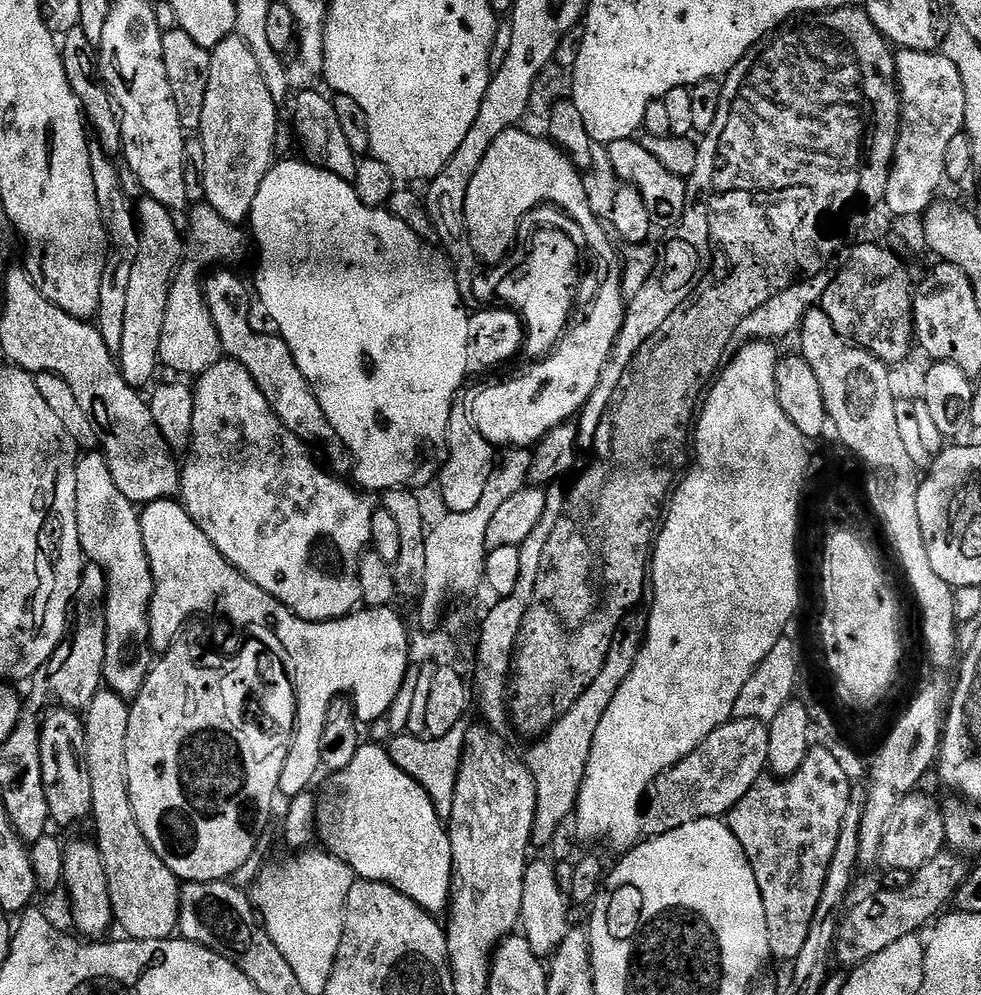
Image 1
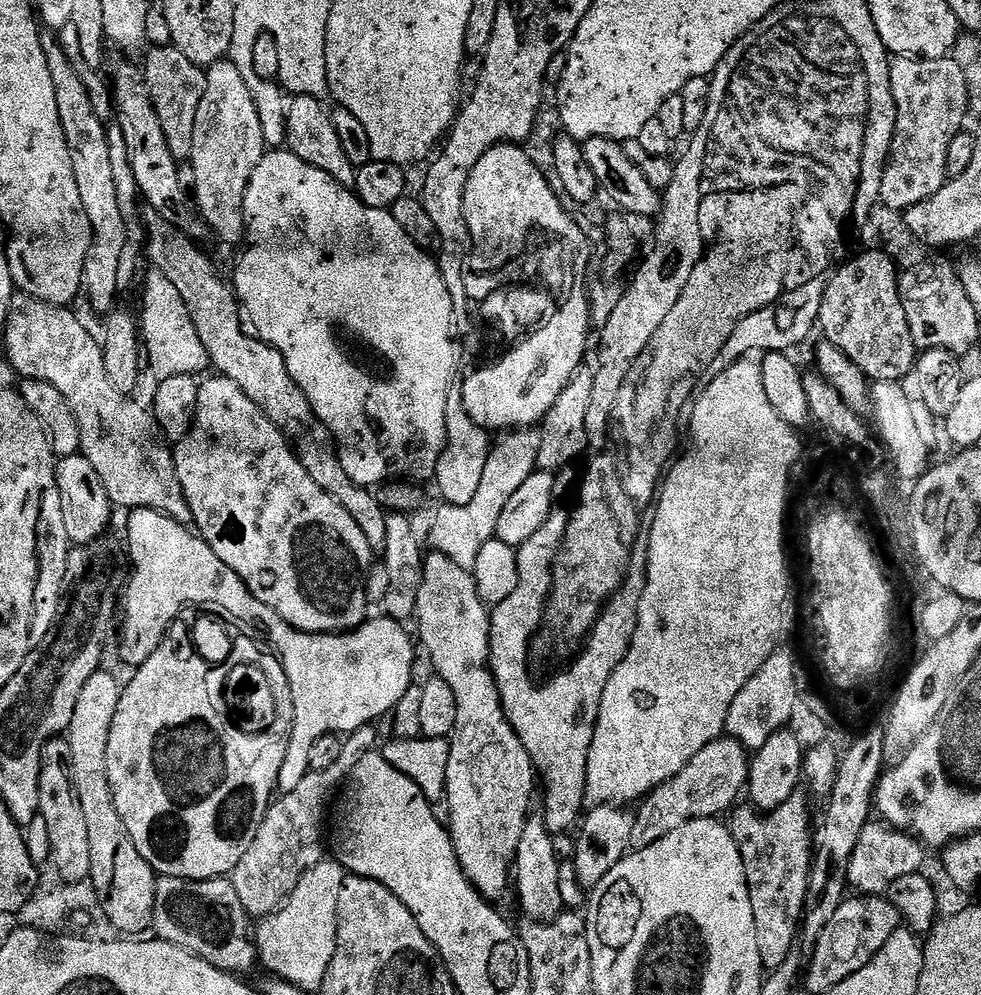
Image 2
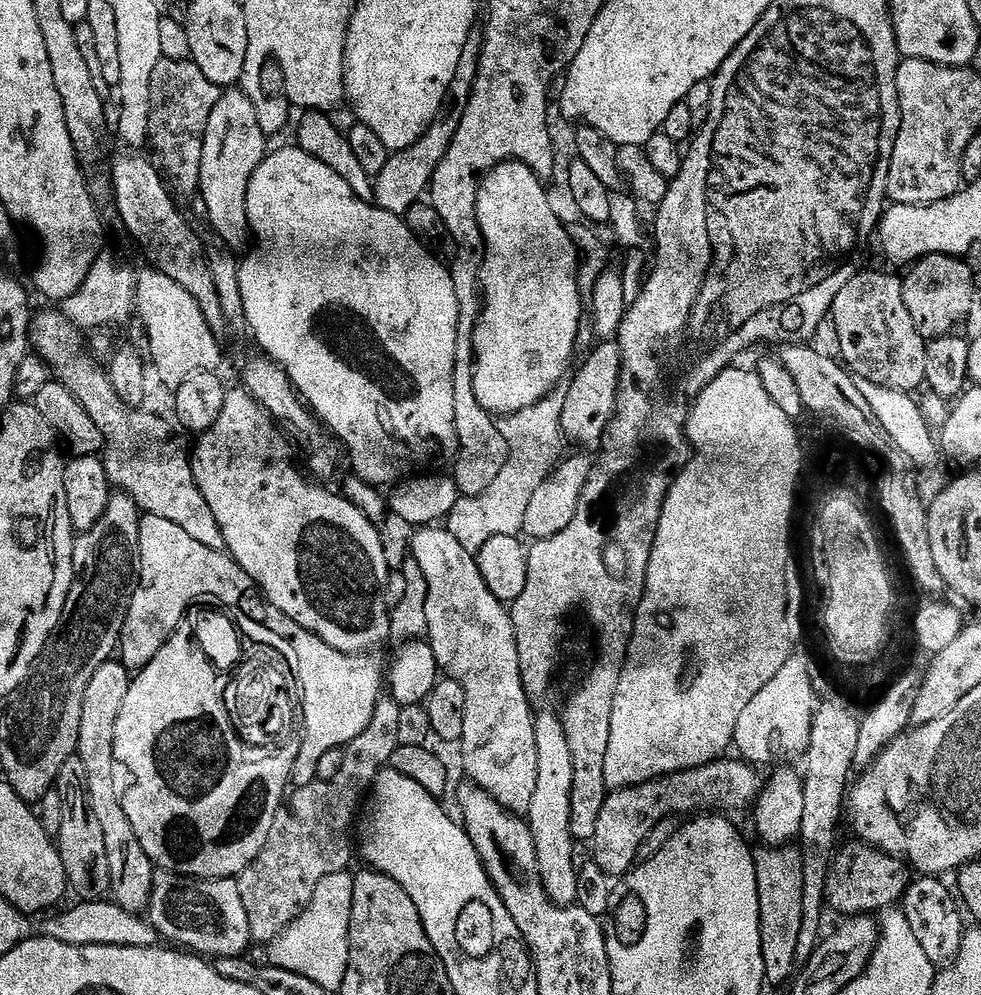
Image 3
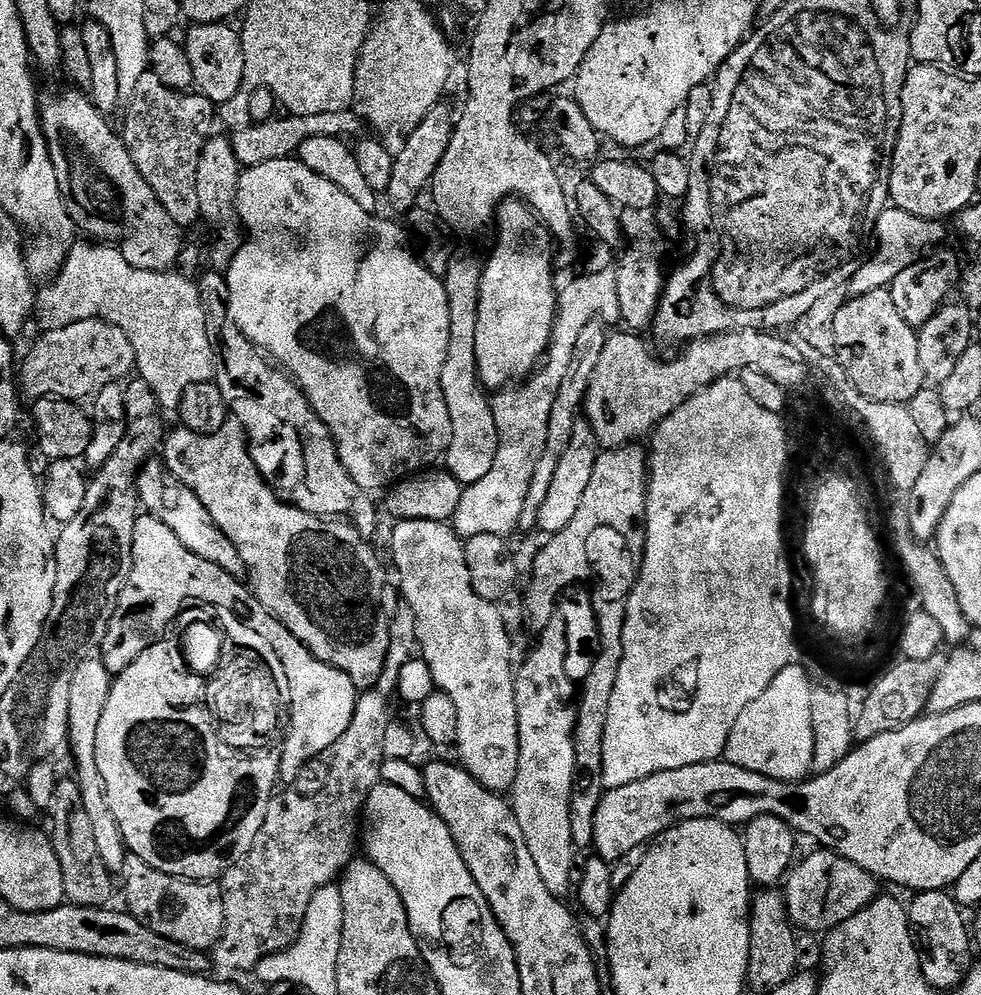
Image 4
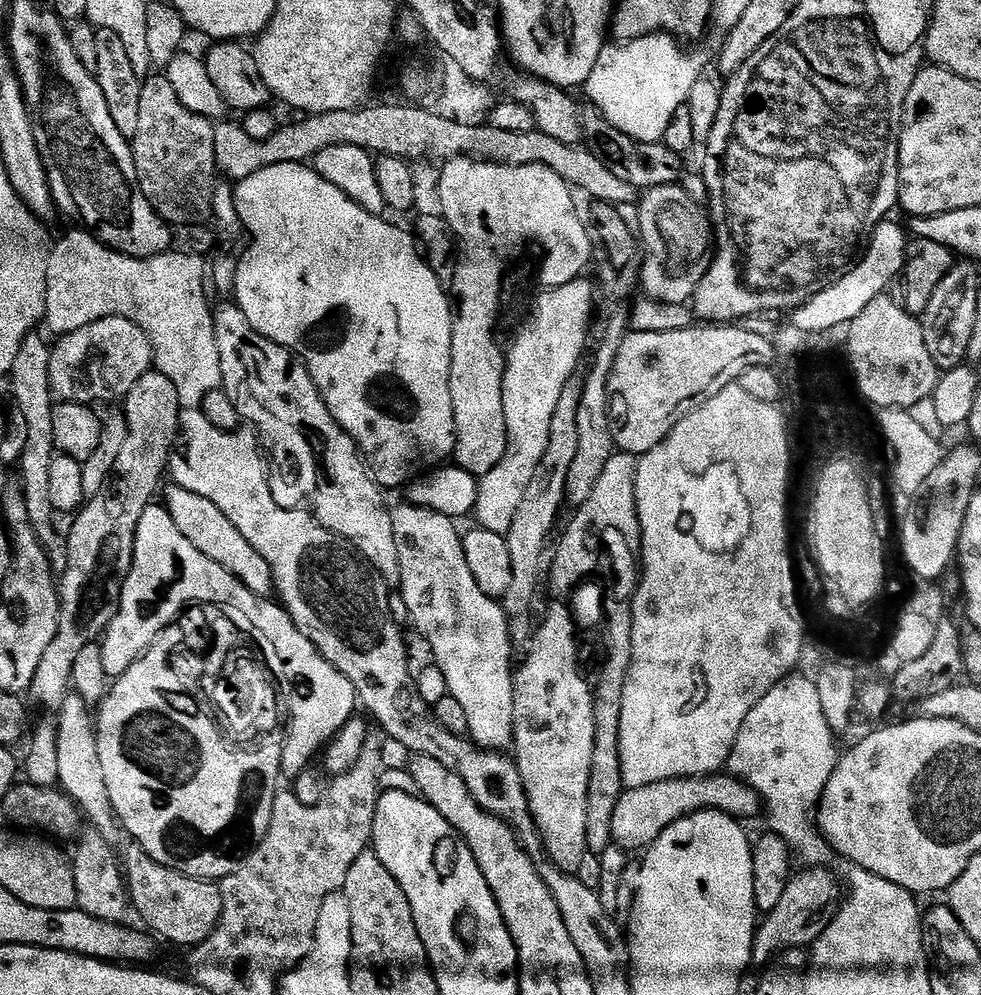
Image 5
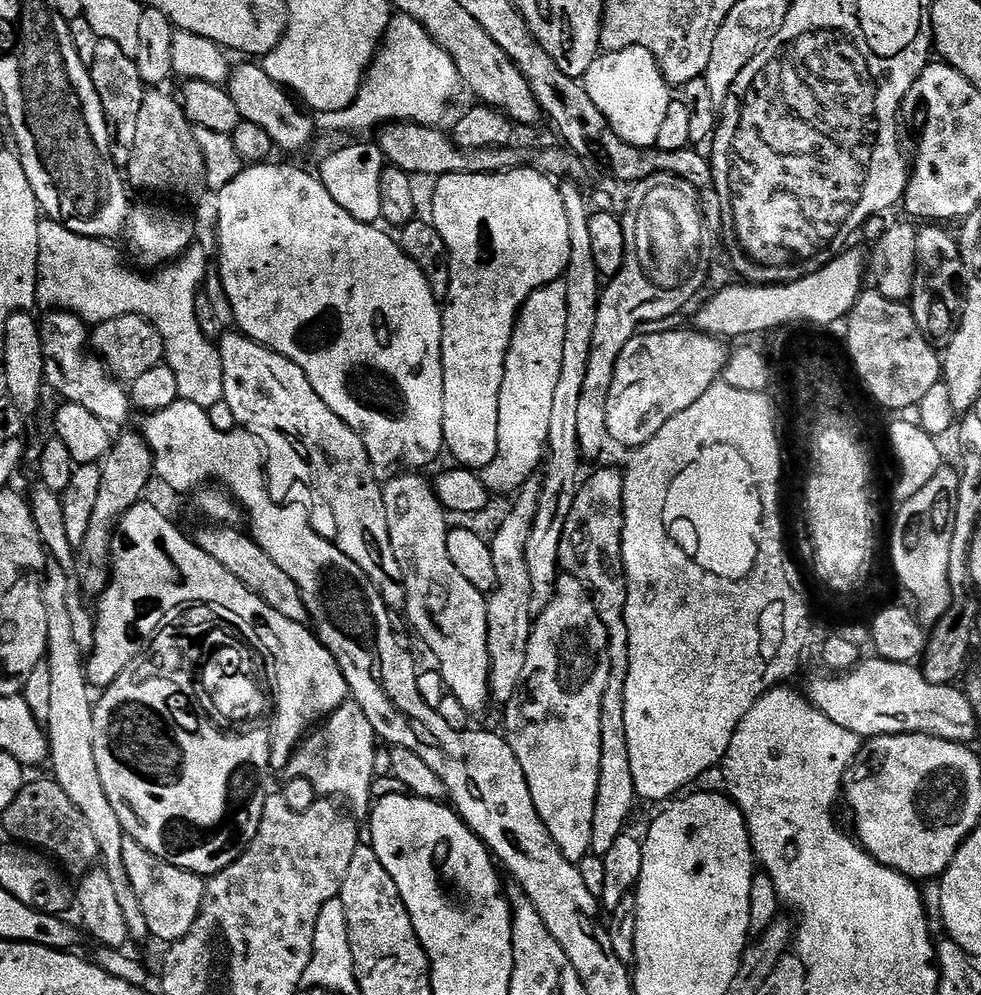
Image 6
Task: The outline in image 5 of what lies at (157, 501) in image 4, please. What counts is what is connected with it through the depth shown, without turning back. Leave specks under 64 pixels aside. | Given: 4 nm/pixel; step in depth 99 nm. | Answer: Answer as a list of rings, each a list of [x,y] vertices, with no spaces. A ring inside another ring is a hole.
[[[174,482],[169,483],[169,488],[166,488],[163,489],[163,503],[170,518],[174,520],[174,526],[178,526],[178,530],[182,530],[182,534],[186,534],[186,538],[190,538],[190,542],[194,542],[194,546],[202,550],[202,554],[206,554],[206,558],[218,562],[222,570],[234,574],[238,582],[246,586],[246,590],[250,590],[255,596],[271,597],[274,589],[270,566],[258,554],[258,550],[254,550],[254,546],[250,546],[250,542],[246,542],[246,538],[238,534],[234,522],[230,522],[230,518],[226,518],[226,514],[222,514],[222,510],[218,510],[218,506],[210,502],[210,498],[202,498],[202,494],[194,494]]]

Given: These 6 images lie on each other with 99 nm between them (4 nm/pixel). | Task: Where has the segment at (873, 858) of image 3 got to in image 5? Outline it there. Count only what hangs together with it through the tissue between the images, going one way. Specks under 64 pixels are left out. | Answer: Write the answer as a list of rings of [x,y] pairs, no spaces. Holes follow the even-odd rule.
[[[808,866],[800,871],[804,872],[798,873],[799,871],[797,871],[795,874],[789,875],[778,906],[774,906],[774,910],[767,912],[759,921],[756,936],[752,940],[753,965],[767,965],[773,957],[783,953],[785,949],[800,950],[796,948],[804,947],[807,949],[815,944],[816,939],[823,934],[829,923],[830,913],[837,907],[842,896],[841,881],[839,884],[835,874],[828,872],[832,870],[824,866]],[[784,944],[788,948],[784,948]],[[772,955],[774,956],[771,958]]]

